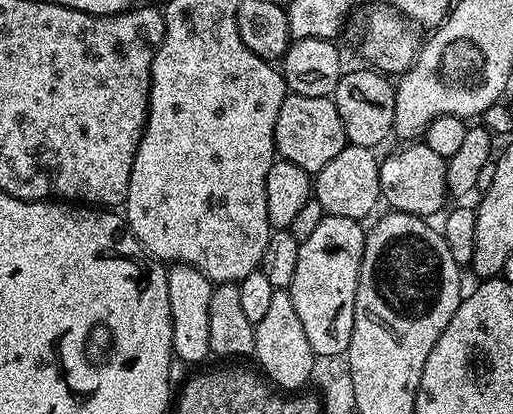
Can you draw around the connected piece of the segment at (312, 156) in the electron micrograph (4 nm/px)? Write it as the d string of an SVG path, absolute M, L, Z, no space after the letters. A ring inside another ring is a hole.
M287 94L284 105L280 105L280 117L276 117L274 130L274 150L281 158L300 165L300 169L317 173L347 145L344 121L340 121L333 98Z

